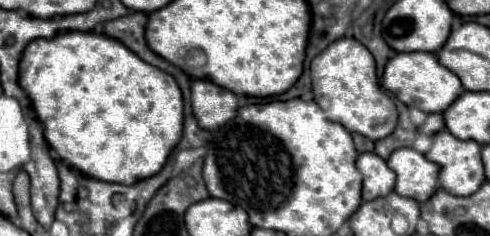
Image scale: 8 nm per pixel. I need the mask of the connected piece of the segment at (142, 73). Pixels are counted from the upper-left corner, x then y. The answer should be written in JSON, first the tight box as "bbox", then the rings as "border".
{"bbox":[20,31,184,183],"border":[[[68,31],[68,33],[58,33],[54,39],[34,39],[34,43],[30,43],[26,47],[24,55],[22,55],[20,83],[22,83],[22,89],[28,93],[28,97],[32,99],[32,105],[34,105],[34,111],[36,111],[38,119],[44,123],[44,137],[46,137],[48,145],[70,167],[76,167],[78,171],[82,171],[84,175],[88,175],[92,179],[102,179],[102,181],[108,181],[108,183],[136,183],[138,179],[148,179],[150,175],[156,175],[166,165],[168,155],[172,153],[172,149],[178,145],[178,141],[182,137],[184,103],[182,103],[182,91],[178,95],[178,83],[174,81],[174,77],[168,75],[166,71],[160,71],[158,67],[142,61],[128,47],[122,47],[122,43],[118,43],[116,39],[110,39],[106,35],[84,33],[84,31]]]}

